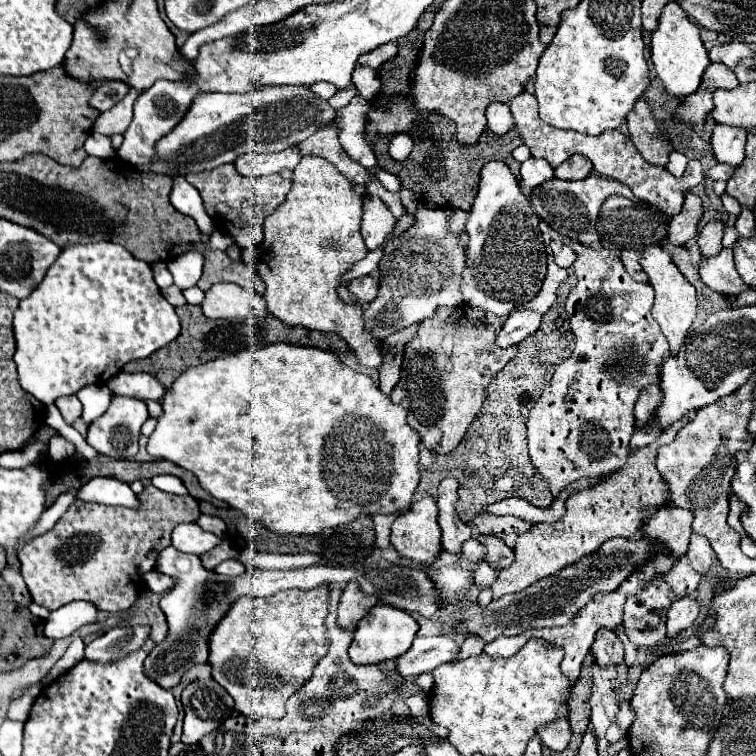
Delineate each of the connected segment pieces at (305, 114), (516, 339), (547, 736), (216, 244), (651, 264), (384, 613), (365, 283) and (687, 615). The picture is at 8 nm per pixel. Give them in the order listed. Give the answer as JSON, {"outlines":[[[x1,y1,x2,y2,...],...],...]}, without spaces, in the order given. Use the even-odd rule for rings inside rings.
{"outlines":[[[261,86,247,94,201,94,189,108,187,116,165,138,161,138,161,142,157,142,157,162,139,170,187,176,191,172,217,168,225,162,235,162,247,152,281,152,289,146,307,140,313,132,329,124,333,118,335,110,327,104,327,100,317,98,317,94,313,94,305,86]],[[515,310,505,320,505,324,495,340,497,346,509,348,509,346,519,344,521,340,525,340,539,328,539,322,541,322,541,314,533,314,531,310]],[[559,716,555,722,549,722,545,726,539,726,537,728,537,734,541,738,541,742,555,750,555,752,561,752,567,748,569,744,569,722,565,716]],[[215,230,213,236,211,236,211,240,209,240,209,244,207,244,207,248,211,246,211,248,217,248,217,250,229,250,231,244,235,246,237,242,235,242,229,234,225,234,225,232,221,232,221,230]],[[649,246,649,250,641,252,641,266,649,274,649,284,655,288,655,304,653,304,653,318,659,322,661,332,667,336,671,344,671,354,677,354,685,342,687,330,697,314,697,298,695,288,683,278,683,274,673,264,671,256,661,246]],[[377,604,377,606,373,606,373,610,369,610,359,620,355,638,349,646,349,658,355,664,379,664,385,660,395,660,411,648,411,642,413,642,417,630,419,630,419,626,409,612,397,610,387,604]],[[361,276,353,282,349,282,347,288,359,304,369,304,377,298,377,282,371,276]],[[683,596,673,602,667,612,667,634,677,636,681,630,689,628,699,616,699,604,695,598]]]}

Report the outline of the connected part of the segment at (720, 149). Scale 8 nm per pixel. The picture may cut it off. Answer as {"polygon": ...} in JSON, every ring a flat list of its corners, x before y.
{"polygon":[[715,126,711,136,711,148,719,162,737,168,745,160,745,130,731,126]]}

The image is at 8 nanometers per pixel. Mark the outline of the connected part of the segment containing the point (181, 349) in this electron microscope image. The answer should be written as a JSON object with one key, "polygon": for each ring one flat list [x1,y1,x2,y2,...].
{"polygon":[[183,304,177,306,177,316,181,320,181,334,165,348,157,350,157,354,151,354,145,360,135,360,135,362,127,362,123,366,125,372,149,372,155,374,165,388,169,388,177,376,189,368,189,366,199,366,203,362,209,362,213,358,237,352,237,350,245,350,245,348,261,348,273,342,289,342,289,344,299,344,299,346,313,346,313,348,321,348,321,350,331,350,337,354,349,352,347,342,333,332,317,332,317,330,307,330,301,326,287,326,283,324,279,318,273,318,271,314,267,314,265,318,247,318,247,320,211,320,205,318,201,314,199,306,193,304]]}

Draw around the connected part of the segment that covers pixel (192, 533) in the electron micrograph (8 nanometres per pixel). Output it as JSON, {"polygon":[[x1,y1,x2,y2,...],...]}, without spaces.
{"polygon":[[179,524,171,534,171,544,179,552,187,552,187,554,195,554,195,556,209,552,219,542,221,542,219,536,205,532,197,524]]}

